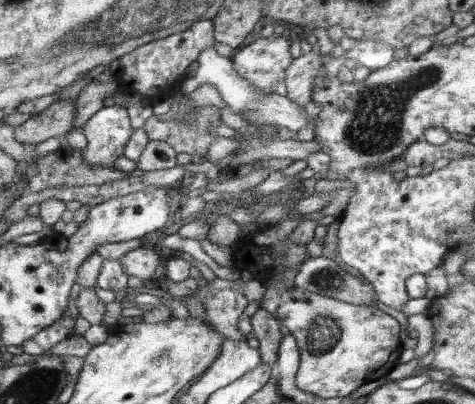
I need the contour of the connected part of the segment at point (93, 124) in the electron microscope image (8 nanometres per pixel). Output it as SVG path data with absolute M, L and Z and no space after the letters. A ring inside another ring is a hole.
M104 106L82 125L82 134L88 142L82 149L83 162L110 167L122 156L132 133L129 115L123 107Z

